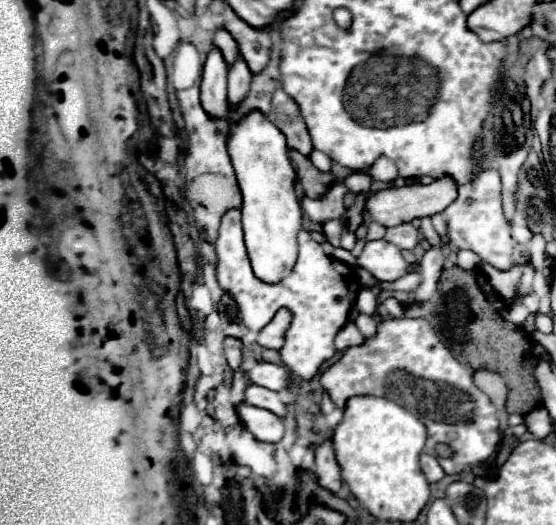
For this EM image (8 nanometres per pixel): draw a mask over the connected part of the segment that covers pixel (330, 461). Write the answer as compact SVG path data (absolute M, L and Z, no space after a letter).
M325 439L317 449L315 449L315 473L317 473L318 483L323 487L329 487L331 491L341 489L341 467L337 465L337 459L333 455L331 439Z

